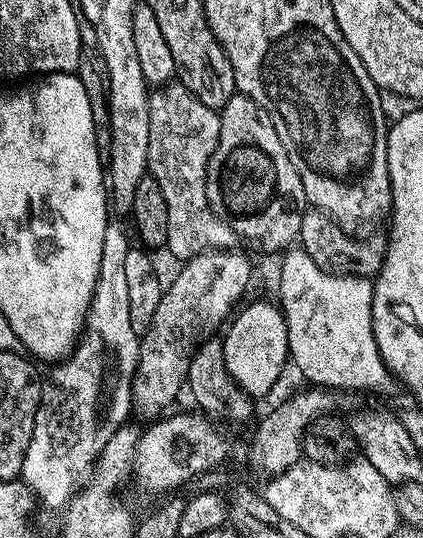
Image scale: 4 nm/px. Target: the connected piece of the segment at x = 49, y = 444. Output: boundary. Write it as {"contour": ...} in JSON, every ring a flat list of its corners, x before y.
{"contour":[[109,223,106,238,102,238,102,260,98,270,98,282,94,286,92,301,88,307,88,317,84,320,84,331,81,332,76,347,69,356,55,365,52,381,43,385,40,394,40,405,34,418,34,434,22,462,19,479,27,486,37,501,48,508,63,509,76,493,87,488,92,479,96,462,106,442,120,428,125,427,124,420,133,411,132,379,140,357,141,337,130,326,130,297,126,283,126,254,130,247,128,236,116,225]]}

